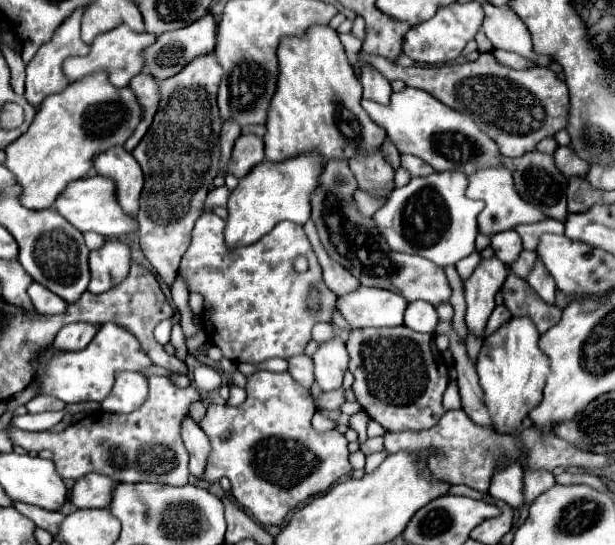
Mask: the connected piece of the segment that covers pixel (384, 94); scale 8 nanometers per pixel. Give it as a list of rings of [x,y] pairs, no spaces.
[[[363,67],[359,73],[359,81],[363,85],[363,99],[371,99],[381,105],[389,103],[391,85],[383,75],[379,75],[379,71],[375,71],[373,67]]]

